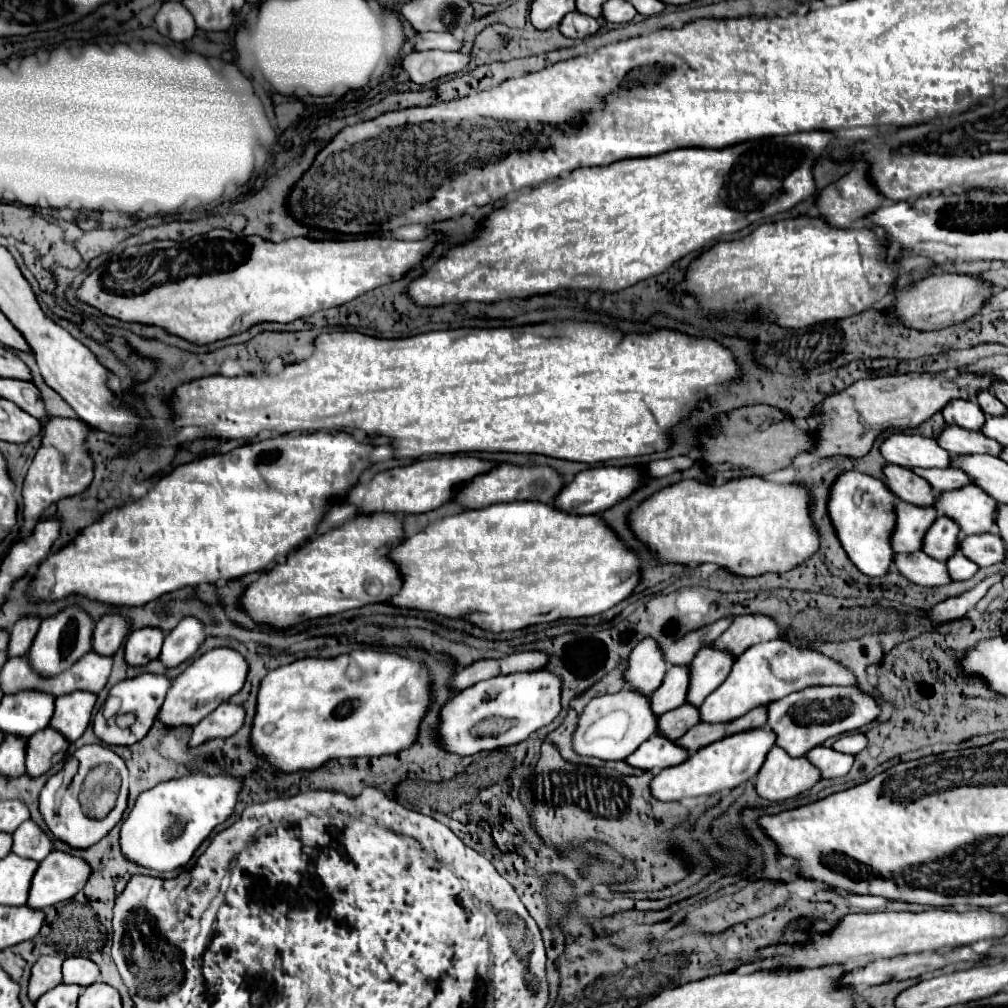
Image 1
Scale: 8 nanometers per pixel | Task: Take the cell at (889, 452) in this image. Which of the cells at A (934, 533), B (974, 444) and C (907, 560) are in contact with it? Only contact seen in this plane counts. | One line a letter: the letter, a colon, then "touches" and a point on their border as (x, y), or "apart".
A: apart
B: touches (941, 446)
C: apart

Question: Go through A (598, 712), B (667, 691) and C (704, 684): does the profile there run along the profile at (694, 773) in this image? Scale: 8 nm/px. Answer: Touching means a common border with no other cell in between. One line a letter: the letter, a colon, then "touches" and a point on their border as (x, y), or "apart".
A: apart
B: apart
C: apart

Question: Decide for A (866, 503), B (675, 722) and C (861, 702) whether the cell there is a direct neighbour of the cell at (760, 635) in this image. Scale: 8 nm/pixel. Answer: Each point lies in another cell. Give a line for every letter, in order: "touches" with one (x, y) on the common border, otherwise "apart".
A: apart
B: apart
C: apart

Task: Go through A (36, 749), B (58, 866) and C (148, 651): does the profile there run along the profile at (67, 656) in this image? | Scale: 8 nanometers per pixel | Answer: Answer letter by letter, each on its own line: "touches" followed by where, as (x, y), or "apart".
A: apart
B: apart
C: apart

